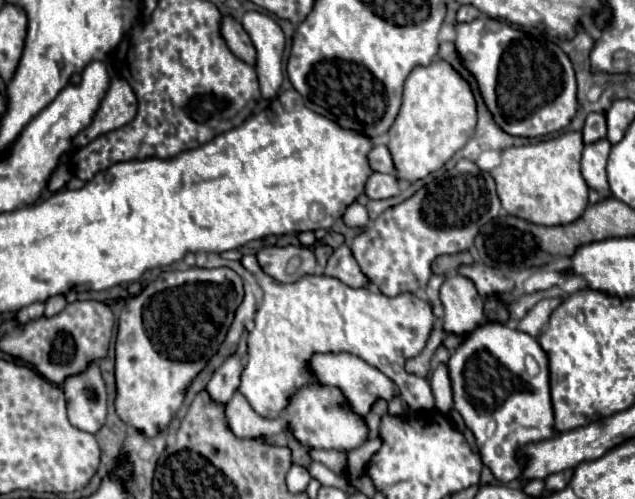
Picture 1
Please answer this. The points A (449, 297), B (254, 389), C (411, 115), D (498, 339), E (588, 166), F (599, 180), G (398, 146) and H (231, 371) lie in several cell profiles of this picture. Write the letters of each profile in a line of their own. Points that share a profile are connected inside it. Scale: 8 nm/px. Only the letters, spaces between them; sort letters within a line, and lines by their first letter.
A
B
C G
D
E F
H

